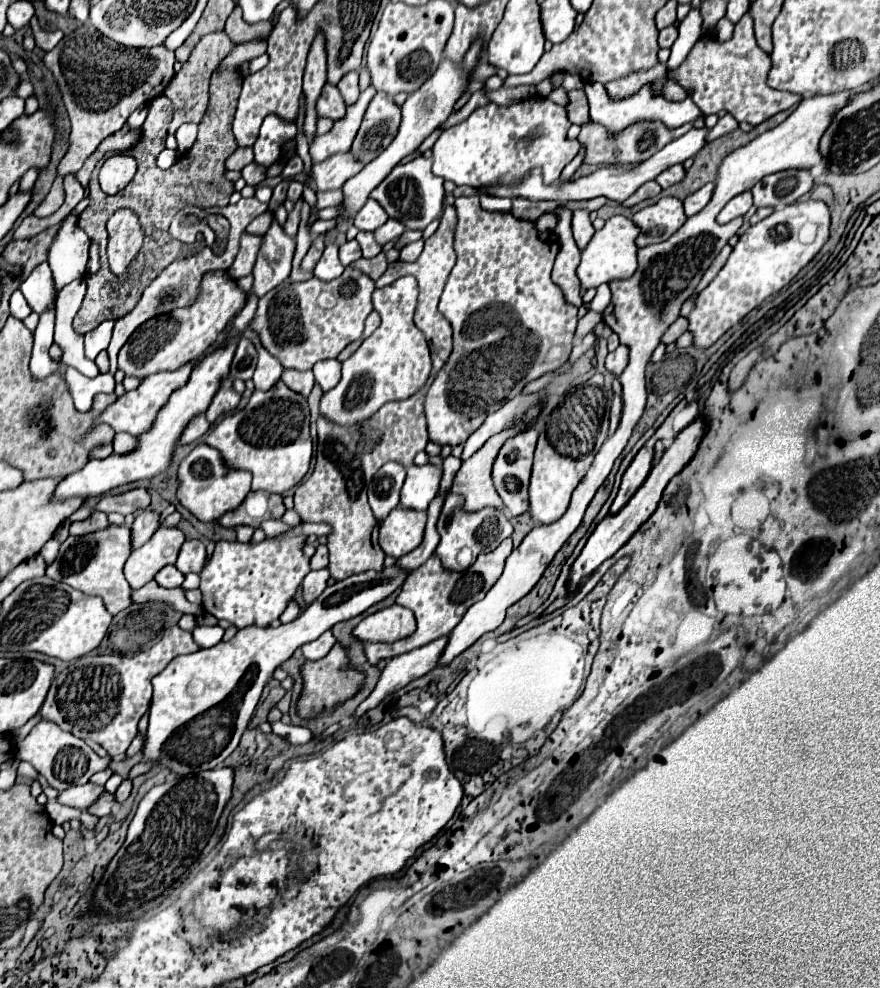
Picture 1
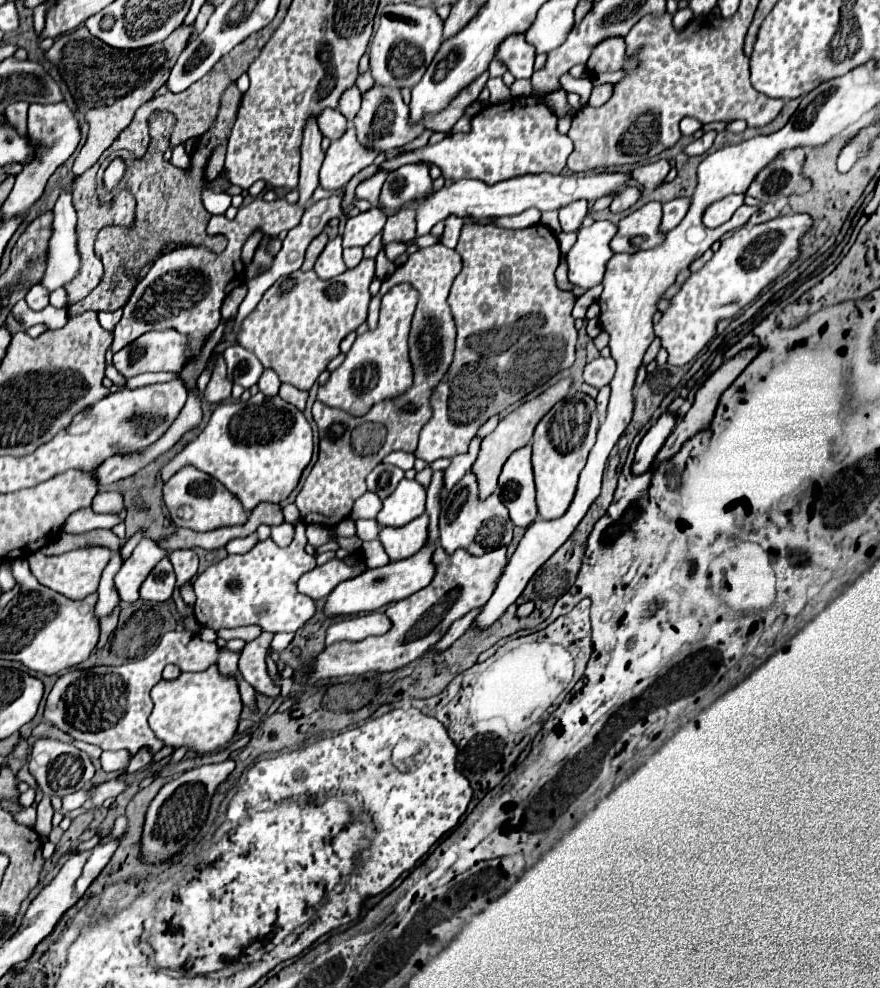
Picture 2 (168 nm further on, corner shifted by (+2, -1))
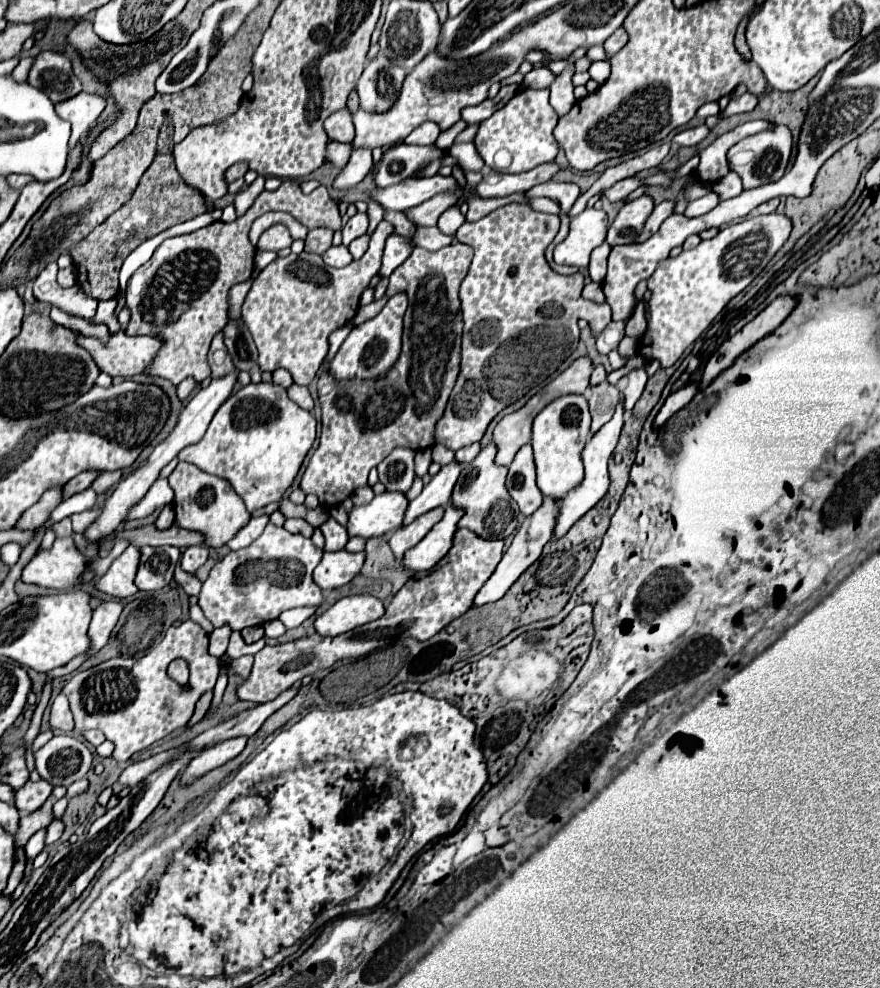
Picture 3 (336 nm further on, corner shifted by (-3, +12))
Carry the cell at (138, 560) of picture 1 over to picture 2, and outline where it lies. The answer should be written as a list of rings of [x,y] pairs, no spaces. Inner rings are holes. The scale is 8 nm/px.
[[[142,538],[140,544],[134,548],[132,556],[122,564],[118,574],[114,576],[114,586],[122,602],[136,602],[138,584],[146,580],[146,572],[154,568],[154,564],[164,556],[164,552],[154,544],[150,538]]]

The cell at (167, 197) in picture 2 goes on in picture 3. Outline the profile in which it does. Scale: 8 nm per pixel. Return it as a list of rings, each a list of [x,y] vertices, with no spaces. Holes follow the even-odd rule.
[[[171,115],[165,117],[163,127],[159,131],[157,153],[151,167],[143,173],[139,187],[135,189],[135,197],[131,197],[123,209],[117,209],[107,221],[103,221],[97,229],[93,229],[79,245],[71,249],[73,265],[77,271],[77,283],[89,297],[95,299],[113,299],[119,293],[119,269],[125,257],[139,247],[145,239],[173,227],[175,223],[183,223],[205,213],[205,201],[199,191],[189,191],[189,187],[181,181],[181,175],[175,167],[173,159],[173,127]]]

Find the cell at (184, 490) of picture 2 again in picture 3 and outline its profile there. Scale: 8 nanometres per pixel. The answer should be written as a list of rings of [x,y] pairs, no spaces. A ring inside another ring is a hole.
[[[179,463],[167,481],[175,491],[175,521],[185,529],[201,531],[205,535],[205,545],[225,545],[251,519],[243,499],[239,499],[239,495],[225,479],[209,475],[191,463]]]

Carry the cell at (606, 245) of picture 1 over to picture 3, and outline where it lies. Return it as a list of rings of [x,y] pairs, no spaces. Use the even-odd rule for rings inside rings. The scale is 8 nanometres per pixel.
[[[585,209],[571,219],[569,235],[555,247],[555,263],[575,265],[579,269],[589,267],[589,255],[607,237],[607,213],[603,209]]]

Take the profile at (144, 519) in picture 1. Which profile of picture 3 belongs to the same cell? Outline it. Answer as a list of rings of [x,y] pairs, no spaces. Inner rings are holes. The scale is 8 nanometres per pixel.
[[[103,601],[95,611],[89,625],[89,637],[91,637],[91,655],[97,653],[109,639],[113,627],[117,625],[117,619],[123,611],[121,603],[115,601]]]

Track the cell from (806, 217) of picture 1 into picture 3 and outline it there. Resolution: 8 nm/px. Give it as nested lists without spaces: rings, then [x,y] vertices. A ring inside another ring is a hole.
[[[769,213],[769,215],[755,215],[741,223],[729,225],[719,231],[717,237],[703,241],[699,247],[691,251],[681,251],[677,257],[669,257],[659,263],[657,271],[649,277],[649,319],[647,319],[647,333],[639,339],[637,351],[645,359],[659,359],[661,367],[671,367],[683,351],[711,325],[711,321],[723,311],[723,307],[739,295],[773,259],[773,255],[785,245],[791,233],[791,219],[785,213]]]

